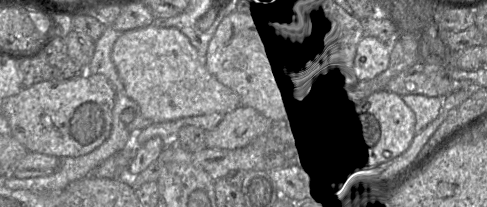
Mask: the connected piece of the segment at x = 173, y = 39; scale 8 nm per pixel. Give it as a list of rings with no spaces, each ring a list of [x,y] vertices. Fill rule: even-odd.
[[[154,24],[123,32],[112,50],[112,61],[129,98],[140,107],[142,115],[153,123],[175,121],[210,113],[227,114],[242,106],[240,96],[220,83],[200,62],[200,57],[189,39],[176,28]]]

